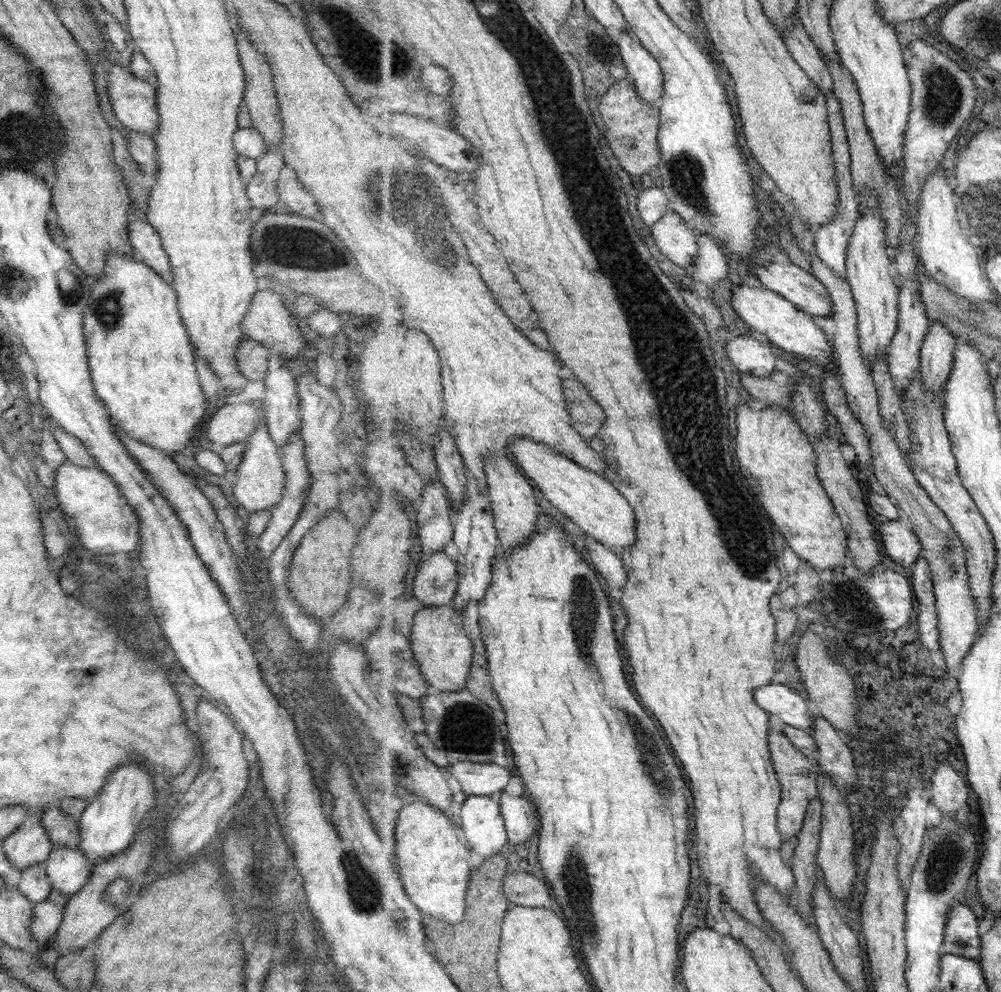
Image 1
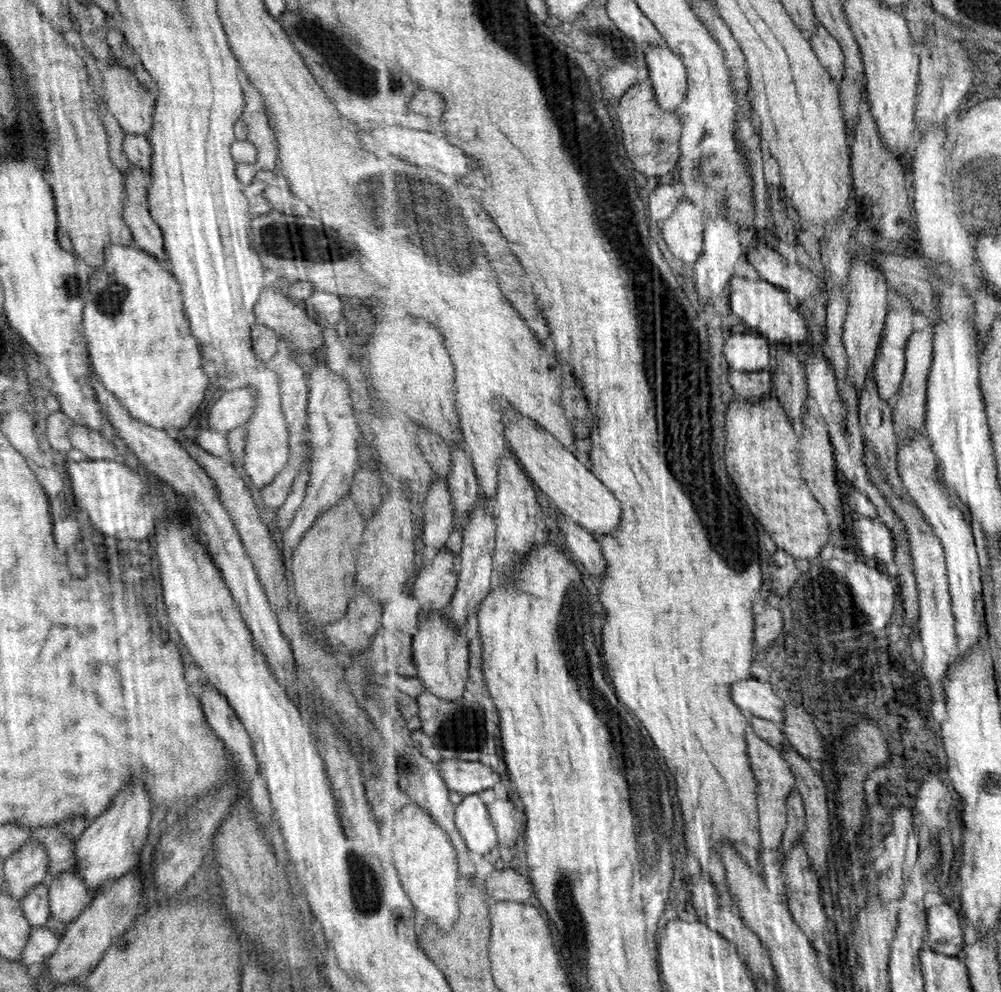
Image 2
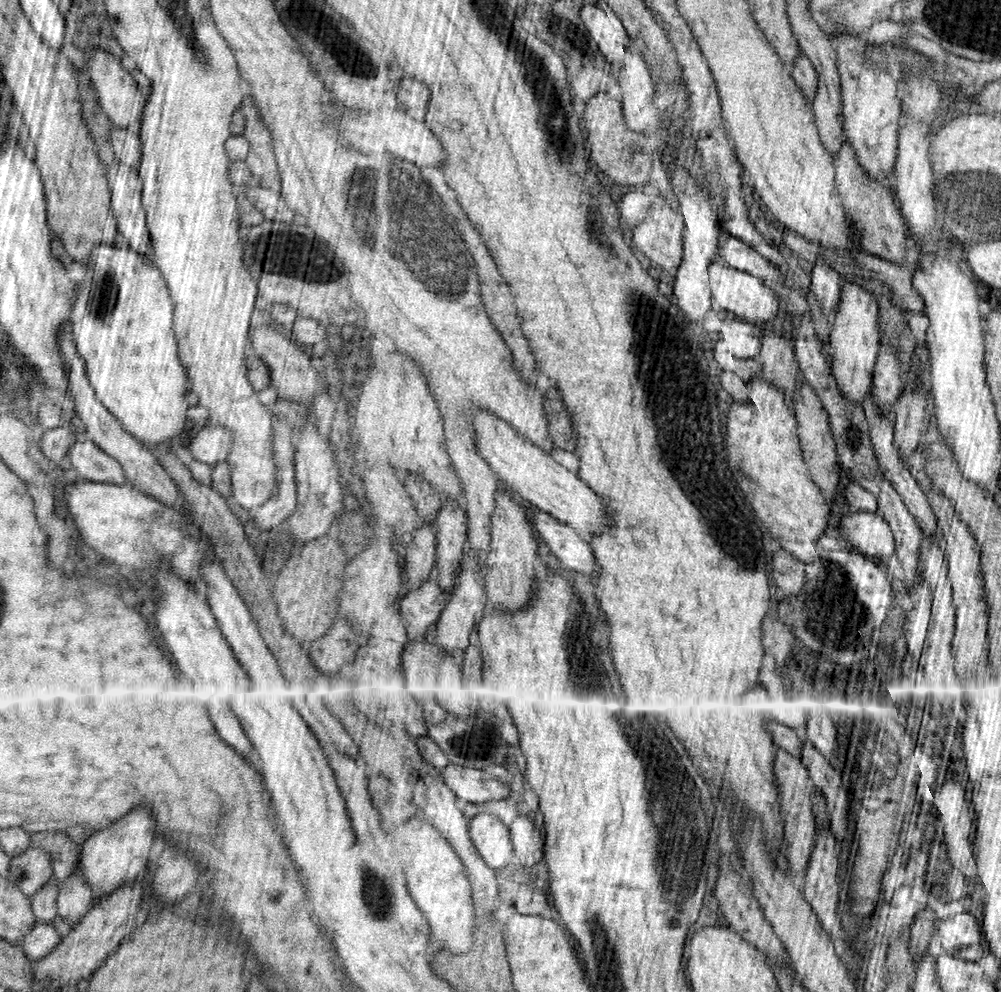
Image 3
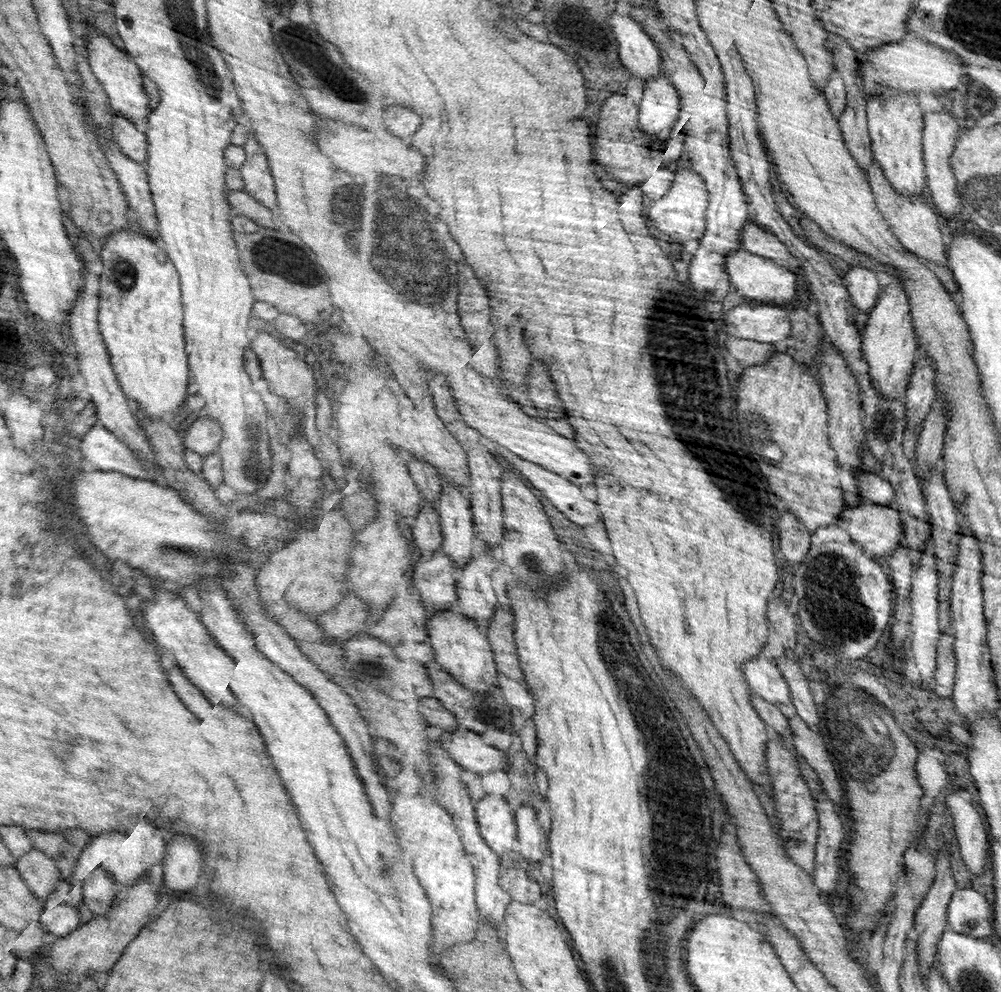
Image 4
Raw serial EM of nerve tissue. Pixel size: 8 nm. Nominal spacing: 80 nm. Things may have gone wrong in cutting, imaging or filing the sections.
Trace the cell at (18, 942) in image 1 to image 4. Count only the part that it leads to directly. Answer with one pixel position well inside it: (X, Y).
(4, 898)

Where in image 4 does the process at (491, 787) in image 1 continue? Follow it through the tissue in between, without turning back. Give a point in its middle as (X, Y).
(471, 752)

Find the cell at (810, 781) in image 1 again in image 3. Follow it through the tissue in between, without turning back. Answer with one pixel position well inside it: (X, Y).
(796, 786)

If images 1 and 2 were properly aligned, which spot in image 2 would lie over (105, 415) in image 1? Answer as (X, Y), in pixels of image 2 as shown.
(110, 407)

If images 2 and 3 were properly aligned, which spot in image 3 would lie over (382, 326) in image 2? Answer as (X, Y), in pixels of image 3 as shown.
(370, 359)

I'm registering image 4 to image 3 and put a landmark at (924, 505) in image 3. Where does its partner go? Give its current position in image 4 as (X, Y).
(943, 500)

